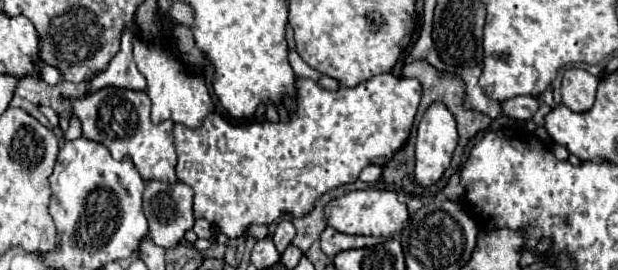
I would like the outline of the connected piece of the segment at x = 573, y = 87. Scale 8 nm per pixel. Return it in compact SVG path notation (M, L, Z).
M577 67L567 69L561 81L563 103L575 113L589 111L589 107L593 107L595 103L597 83L599 83L599 77L591 75L585 69L577 69Z

